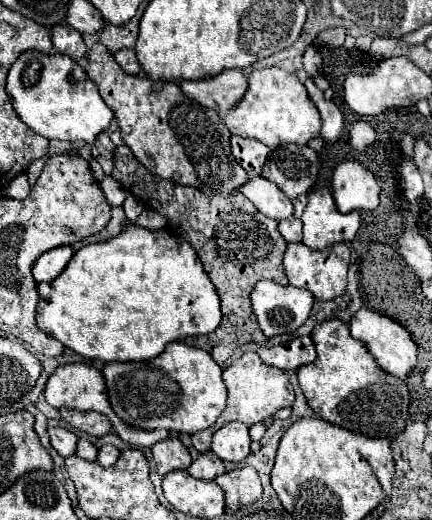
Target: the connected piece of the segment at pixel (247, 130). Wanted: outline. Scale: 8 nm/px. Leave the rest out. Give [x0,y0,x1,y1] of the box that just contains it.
[225,67,321,149]

